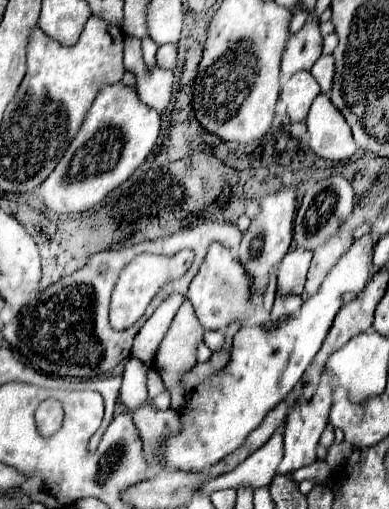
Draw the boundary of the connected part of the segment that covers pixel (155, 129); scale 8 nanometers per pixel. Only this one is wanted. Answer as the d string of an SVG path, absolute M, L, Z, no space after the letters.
M123 84L103 88L97 94L77 138L71 142L55 170L39 186L45 206L57 214L79 214L93 208L145 162L159 132L161 120L157 110L139 102L135 90Z

